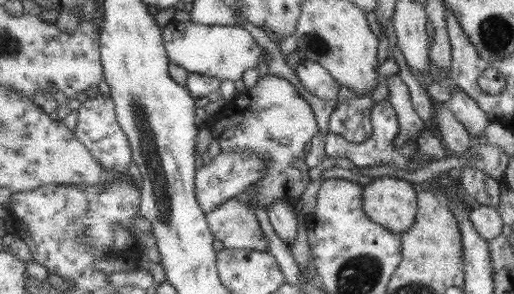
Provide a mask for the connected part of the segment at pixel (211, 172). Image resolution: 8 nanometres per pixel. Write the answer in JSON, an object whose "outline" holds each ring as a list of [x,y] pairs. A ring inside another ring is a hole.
{"outline":[[[221,152],[209,165],[197,171],[197,196],[206,213],[217,212],[227,201],[245,193],[267,174],[267,159],[252,152]]]}

